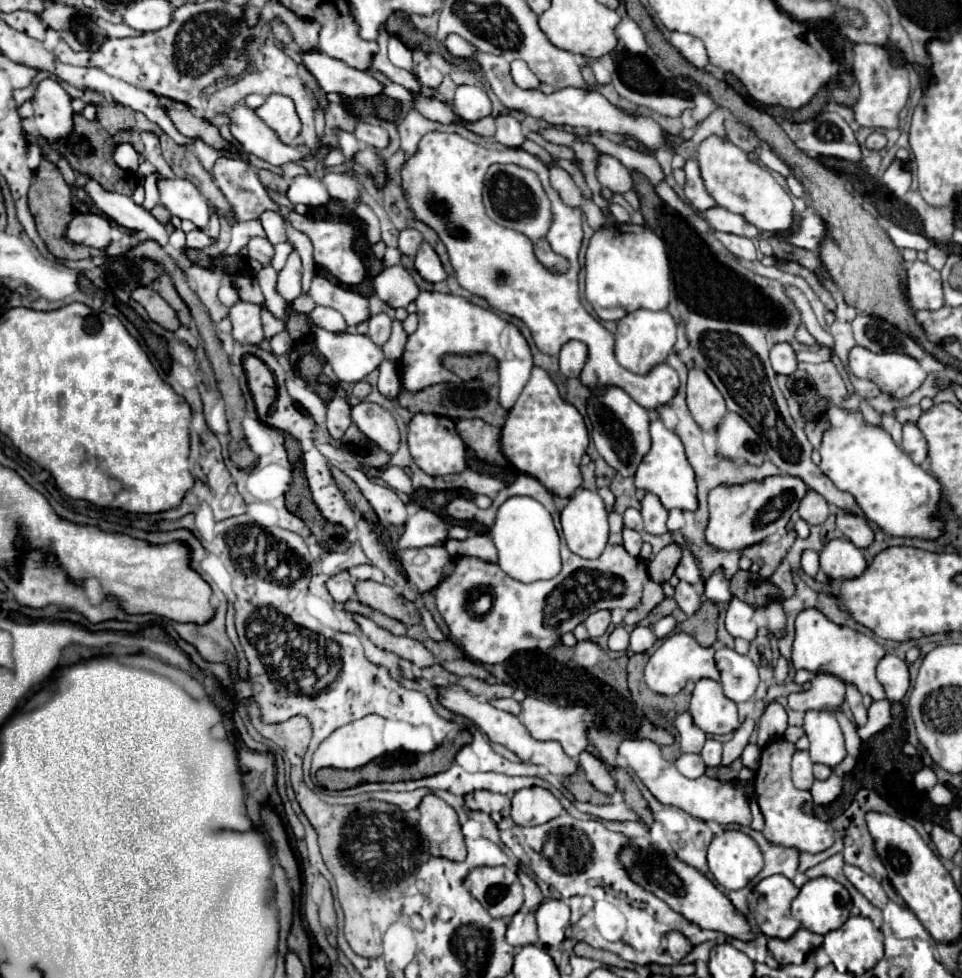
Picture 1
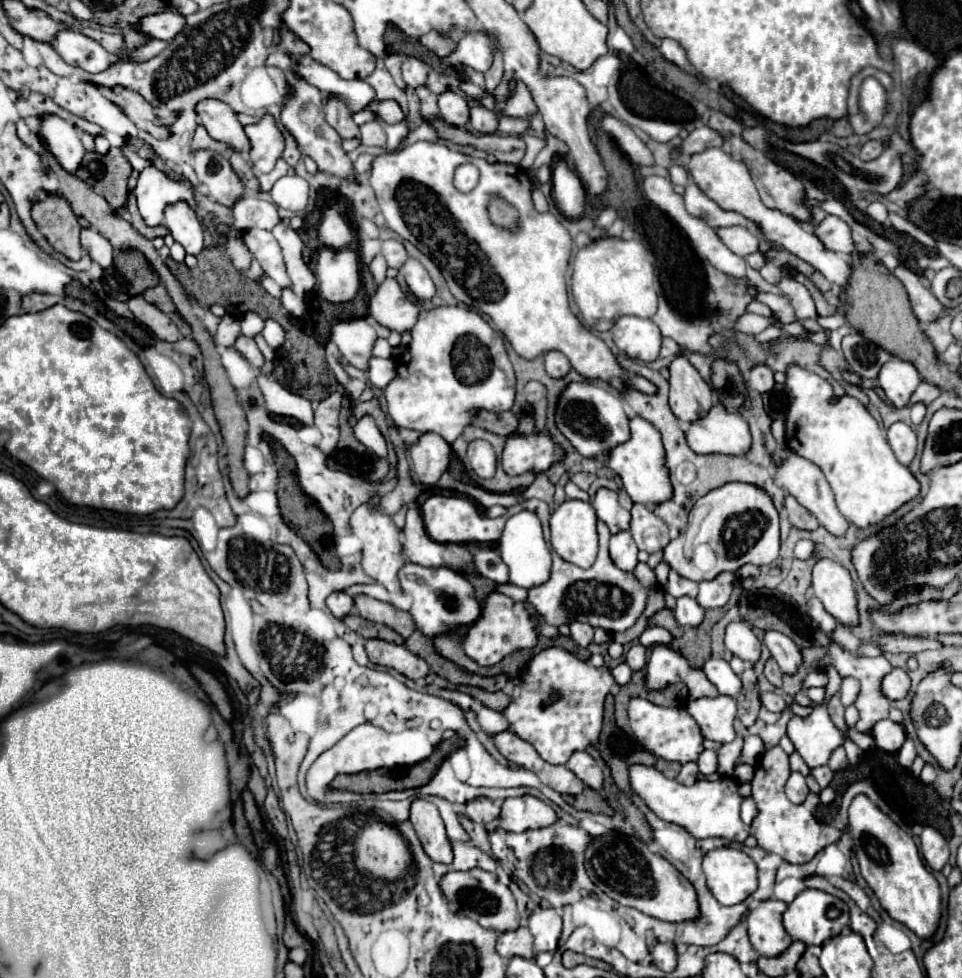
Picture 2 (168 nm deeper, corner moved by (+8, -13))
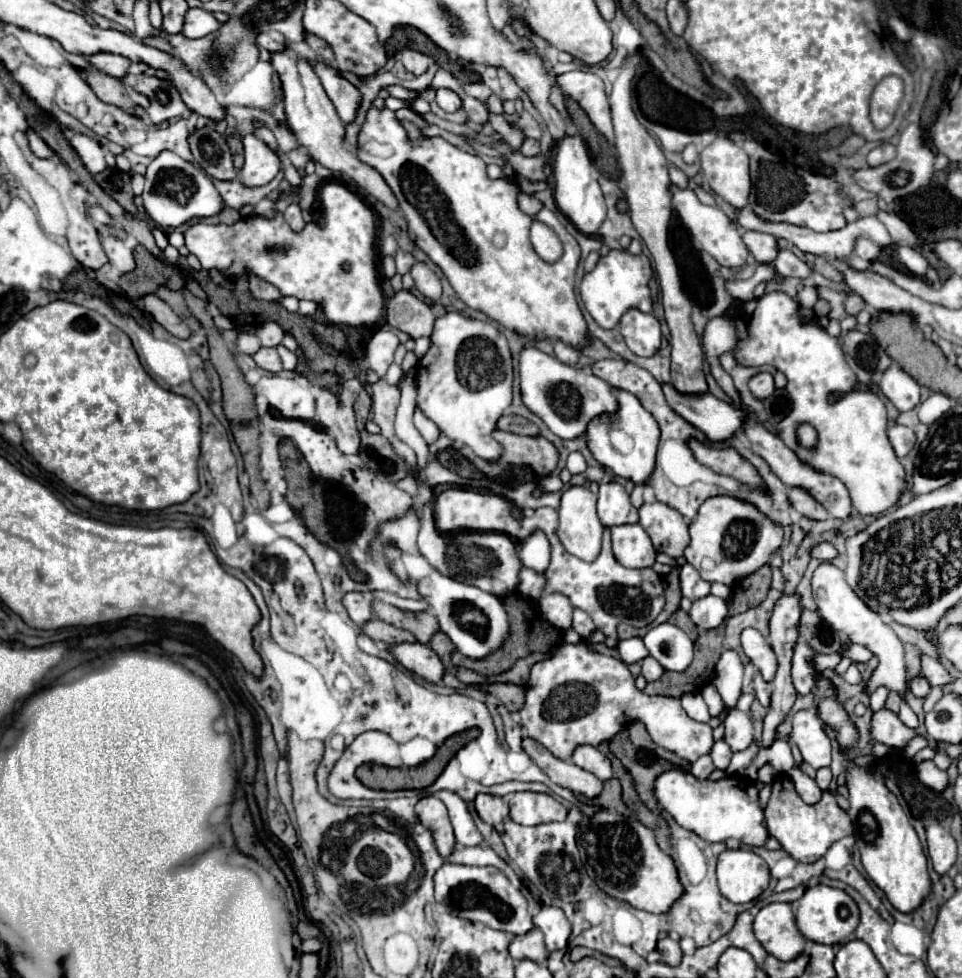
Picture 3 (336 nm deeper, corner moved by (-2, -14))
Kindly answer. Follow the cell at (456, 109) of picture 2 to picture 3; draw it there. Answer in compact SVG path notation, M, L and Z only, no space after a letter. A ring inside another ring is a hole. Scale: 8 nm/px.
M438 89L436 91L436 101L448 113L454 113L454 111L458 111L458 107L462 107L462 99L450 89Z

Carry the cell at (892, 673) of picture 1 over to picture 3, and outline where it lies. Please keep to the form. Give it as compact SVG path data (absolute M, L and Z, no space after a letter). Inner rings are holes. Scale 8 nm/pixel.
M918 675L918 677L910 679L908 689L912 691L912 695L914 695L914 697L926 697L926 695L928 695L928 691L930 691L930 685L928 685L928 681L926 681L922 675Z

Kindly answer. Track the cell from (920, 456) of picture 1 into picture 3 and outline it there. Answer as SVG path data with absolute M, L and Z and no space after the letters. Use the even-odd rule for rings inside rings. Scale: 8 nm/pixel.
M892 425L888 429L888 437L890 437L890 443L892 443L892 447L894 447L894 451L900 459L906 457L912 451L914 443L916 443L914 429L910 429L906 425Z

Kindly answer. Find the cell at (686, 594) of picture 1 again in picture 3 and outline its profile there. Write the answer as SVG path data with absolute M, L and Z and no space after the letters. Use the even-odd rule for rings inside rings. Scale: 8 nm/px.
M706 595L704 599L698 599L692 603L690 619L694 621L694 625L700 631L708 631L708 629L718 627L726 619L726 613L728 613L728 609L726 609L724 599L714 597L714 595Z

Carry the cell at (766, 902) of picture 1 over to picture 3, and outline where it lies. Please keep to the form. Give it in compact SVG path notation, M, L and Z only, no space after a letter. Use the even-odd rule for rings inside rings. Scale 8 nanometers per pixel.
M770 903L754 919L754 935L762 947L780 961L790 961L804 951L806 939L796 927L790 903Z

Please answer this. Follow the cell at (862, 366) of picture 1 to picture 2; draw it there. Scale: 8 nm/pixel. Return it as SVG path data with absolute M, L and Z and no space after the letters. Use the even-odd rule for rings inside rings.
M898 358L888 360L878 374L878 384L894 408L906 406L920 382L922 378L918 370L910 362Z

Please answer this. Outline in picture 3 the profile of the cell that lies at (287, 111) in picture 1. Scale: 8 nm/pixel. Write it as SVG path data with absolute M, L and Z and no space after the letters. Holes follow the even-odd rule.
M254 133L246 135L242 139L242 143L244 143L244 159L246 161L244 161L242 171L238 171L240 181L244 185L250 185L250 187L260 187L260 185L270 183L282 167L280 157L276 155L276 151L272 151Z

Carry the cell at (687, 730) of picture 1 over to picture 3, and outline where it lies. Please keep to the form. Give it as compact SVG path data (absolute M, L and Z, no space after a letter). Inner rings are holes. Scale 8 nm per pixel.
M562 643L550 659L538 661L532 667L526 683L526 703L518 711L518 719L524 735L540 741L558 759L570 759L574 747L598 747L602 741L610 741L630 719L640 719L658 747L690 763L708 755L714 745L712 727L690 719L680 699L644 695L636 689L626 663L602 653L592 653L586 645Z

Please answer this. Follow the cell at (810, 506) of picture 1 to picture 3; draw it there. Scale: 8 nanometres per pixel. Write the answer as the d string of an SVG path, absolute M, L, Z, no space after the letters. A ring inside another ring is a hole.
M792 487L790 493L788 493L788 499L790 499L792 507L794 507L800 515L804 515L804 517L808 517L808 519L814 519L814 521L824 521L824 519L828 519L826 509L824 509L818 501L814 501L808 491L804 491L804 489L800 489L800 487Z

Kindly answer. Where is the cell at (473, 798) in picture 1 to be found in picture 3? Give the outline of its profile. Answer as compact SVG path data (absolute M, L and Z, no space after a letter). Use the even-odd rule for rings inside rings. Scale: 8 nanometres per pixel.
M478 795L476 797L476 811L482 821L498 827L508 817L508 803L496 795Z

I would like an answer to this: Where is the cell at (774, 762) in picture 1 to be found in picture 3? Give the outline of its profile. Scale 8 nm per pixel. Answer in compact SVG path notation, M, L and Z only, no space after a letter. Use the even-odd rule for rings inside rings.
M780 773L772 783L772 797L764 809L764 815L766 815L766 825L770 835L776 837L782 849L800 863L818 861L834 841L852 835L854 831L852 819L844 809L838 807L834 793L828 791L828 801L818 801L814 805L808 805L800 799L792 779L784 773Z

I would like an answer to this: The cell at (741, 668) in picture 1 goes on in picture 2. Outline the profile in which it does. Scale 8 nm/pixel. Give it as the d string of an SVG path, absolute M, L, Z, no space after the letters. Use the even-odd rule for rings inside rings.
M712 656L706 664L704 664L704 674L706 678L718 688L720 694L726 694L726 696L738 696L740 688L742 688L742 682L740 678L732 672L730 664L726 660L722 660L720 656Z

